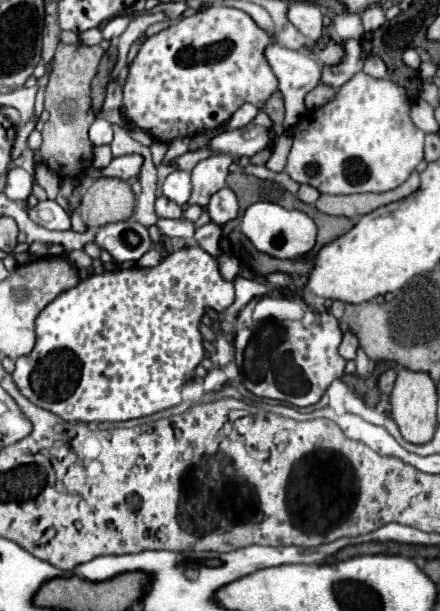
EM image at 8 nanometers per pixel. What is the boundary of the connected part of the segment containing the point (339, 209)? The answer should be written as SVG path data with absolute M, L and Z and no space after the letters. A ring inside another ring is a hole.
M413 172L407 182L401 186L381 192L381 194L355 194L355 196L331 196L331 194L321 194L319 200L315 202L315 208L323 214L331 216L345 216L345 218L357 218L363 214L369 214L385 204L397 202L407 198L419 188L419 172Z

